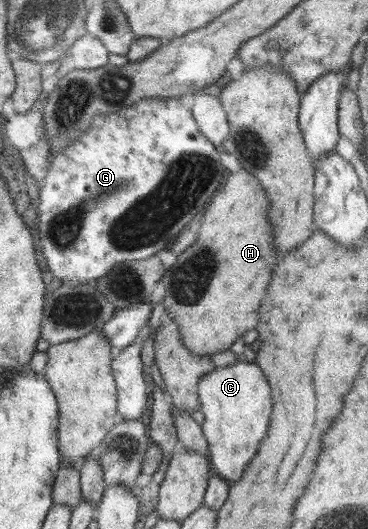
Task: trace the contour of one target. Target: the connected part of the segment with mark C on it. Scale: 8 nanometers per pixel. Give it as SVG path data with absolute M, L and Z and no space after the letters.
M242 358L235 365L217 367L200 377L197 383L199 410L204 413L201 426L209 445L213 473L229 484L239 481L245 467L255 458L260 442L267 436L273 410L271 387L255 362Z

